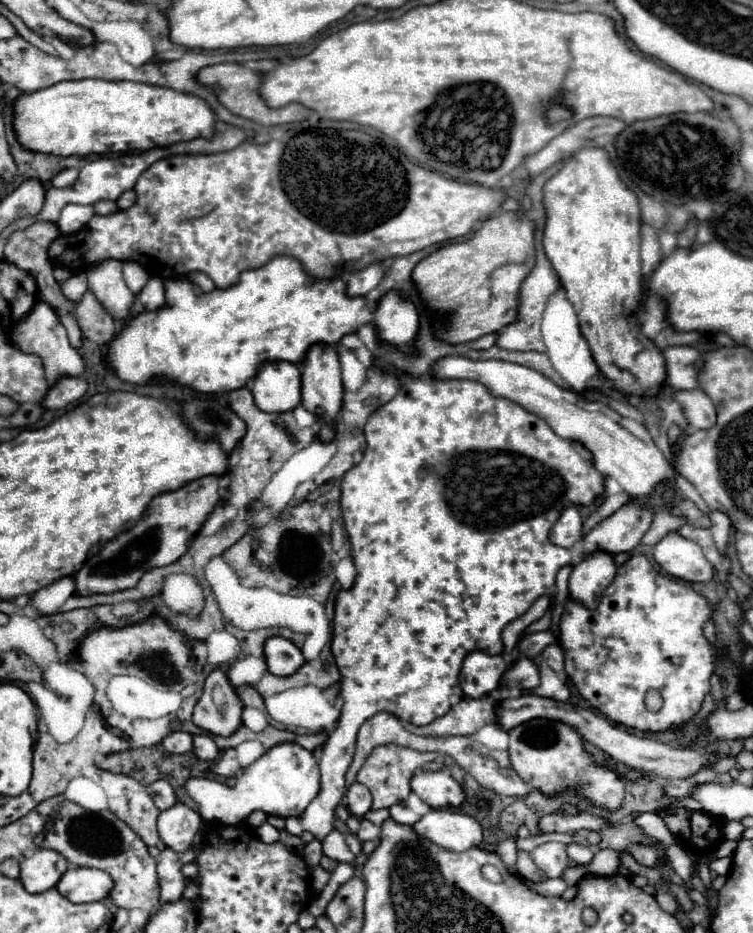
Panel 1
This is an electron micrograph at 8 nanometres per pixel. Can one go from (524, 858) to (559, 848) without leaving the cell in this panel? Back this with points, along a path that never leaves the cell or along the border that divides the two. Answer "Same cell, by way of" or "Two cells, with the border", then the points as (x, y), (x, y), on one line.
Two cells, with the border (530, 852), (531, 857), (535, 862), (535, 865), (537, 865), (537, 867), (546, 875), (546, 878)

